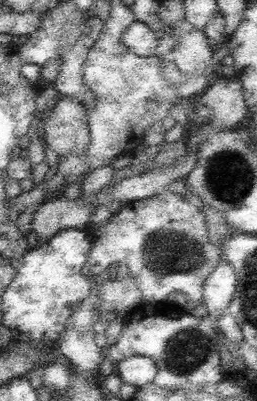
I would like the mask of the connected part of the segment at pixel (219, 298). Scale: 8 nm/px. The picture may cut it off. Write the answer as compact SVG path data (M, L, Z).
M222 258L219 265L207 276L202 291L202 304L207 307L208 315L212 319L217 320L218 317L221 317L223 310L228 307L230 301L233 299L235 290L236 275L234 269L227 260Z

